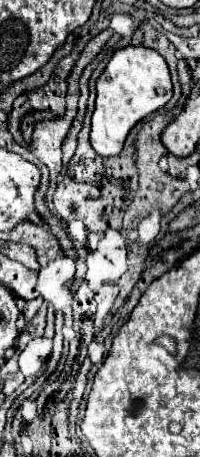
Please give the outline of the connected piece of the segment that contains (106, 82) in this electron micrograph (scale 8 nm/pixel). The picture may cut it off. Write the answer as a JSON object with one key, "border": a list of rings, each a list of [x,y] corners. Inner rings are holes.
{"border":[[[125,46],[121,50],[115,50],[107,68],[97,80],[97,100],[91,118],[93,150],[103,158],[117,156],[123,150],[123,142],[129,130],[139,120],[165,106],[171,100],[171,96],[171,72],[161,54],[145,46]]]}

